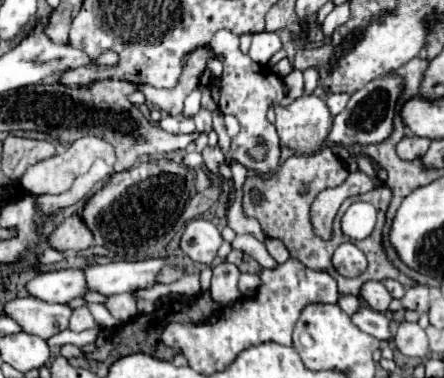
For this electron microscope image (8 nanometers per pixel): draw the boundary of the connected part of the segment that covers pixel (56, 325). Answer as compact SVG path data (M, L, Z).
M26 296L4 302L4 314L12 318L22 328L22 332L50 338L52 334L68 328L72 310L66 304L48 304Z

